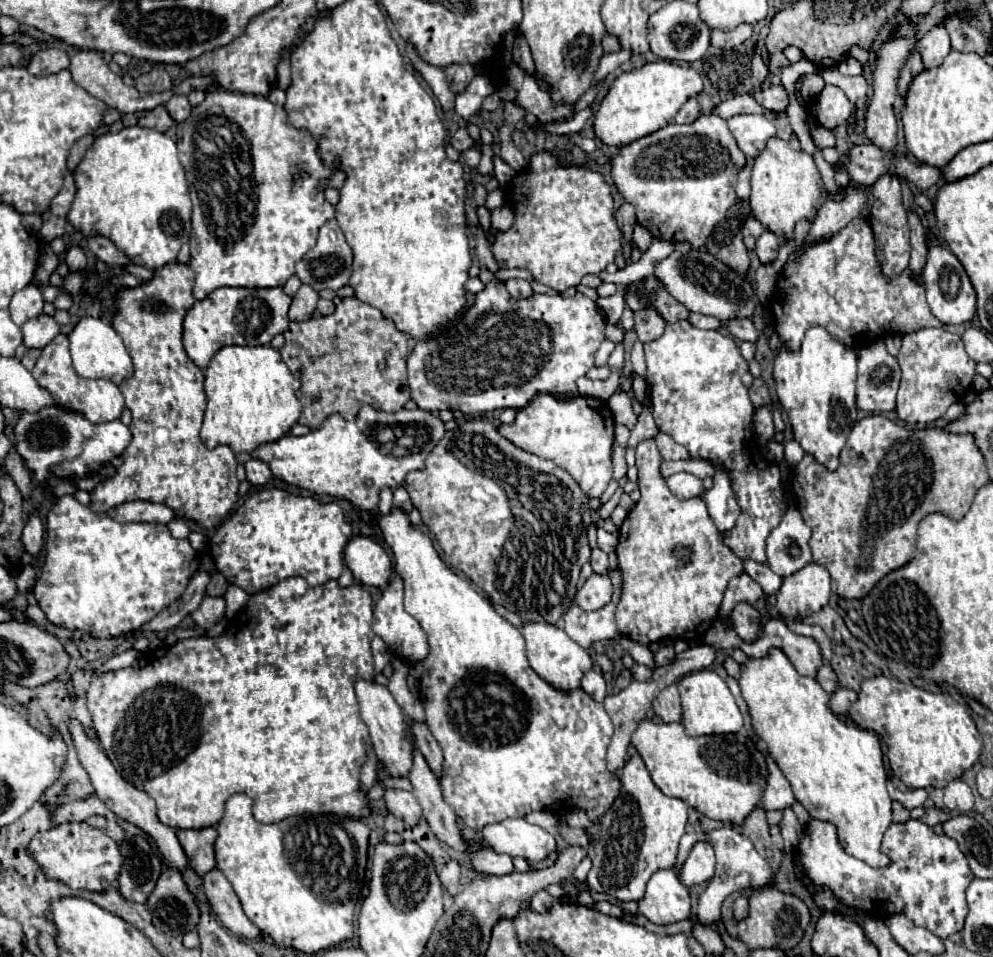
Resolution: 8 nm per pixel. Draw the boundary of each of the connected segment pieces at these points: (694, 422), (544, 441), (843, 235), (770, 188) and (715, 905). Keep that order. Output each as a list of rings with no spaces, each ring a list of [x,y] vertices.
[[[682,319],[666,323],[664,335],[646,343],[644,353],[648,365],[646,383],[658,429],[684,445],[692,457],[706,459],[734,473],[732,487],[738,495],[742,515],[736,527],[722,535],[722,541],[740,559],[764,563],[764,541],[780,523],[786,505],[780,487],[780,469],[766,461],[758,449],[748,449],[754,405],[748,399],[748,389],[740,381],[748,371],[748,363],[740,355],[738,345],[720,329],[704,331],[694,327],[688,319]]]
[[[540,393],[524,409],[518,411],[512,425],[500,425],[500,435],[516,447],[554,461],[566,469],[588,497],[600,497],[612,481],[612,441],[614,419],[608,403],[594,397],[558,399]]]
[[[856,217],[848,223],[848,227],[840,229],[836,235],[822,241],[802,241],[790,253],[786,265],[782,267],[782,275],[774,287],[772,299],[772,315],[774,327],[790,349],[798,349],[804,333],[812,325],[826,327],[838,341],[848,347],[870,345],[870,341],[884,339],[886,335],[906,335],[924,327],[942,327],[942,323],[932,315],[926,301],[926,287],[922,279],[912,279],[912,271],[902,271],[900,275],[886,279],[880,273],[876,255],[874,255],[874,235],[866,217]]]
[[[772,137],[764,151],[760,151],[760,155],[754,159],[750,185],[752,215],[776,235],[792,235],[794,225],[802,217],[816,217],[820,205],[824,203],[820,197],[822,179],[814,159],[802,151],[794,151],[786,141],[778,137]]]
[[[720,827],[720,829],[712,829],[712,831],[690,831],[682,837],[680,841],[680,849],[678,849],[678,861],[676,861],[676,869],[684,863],[684,859],[688,857],[690,849],[698,843],[698,841],[706,841],[714,847],[714,853],[716,853],[716,873],[714,877],[710,879],[708,887],[704,889],[704,893],[700,895],[698,899],[698,921],[702,925],[714,925],[718,919],[720,919],[720,907],[724,903],[724,899],[734,893],[738,889],[736,885],[736,877],[742,875],[742,873],[748,873],[748,879],[750,879],[750,885],[760,889],[760,887],[766,887],[770,885],[770,879],[772,879],[772,869],[768,867],[768,863],[758,855],[758,851],[754,849],[752,841],[740,833],[738,827]]]

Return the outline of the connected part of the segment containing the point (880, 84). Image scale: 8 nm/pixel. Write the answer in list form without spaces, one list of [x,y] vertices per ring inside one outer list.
[[[906,23],[898,29],[896,37],[890,41],[890,43],[884,43],[882,49],[880,49],[880,59],[876,61],[876,67],[874,67],[874,95],[870,99],[870,105],[866,109],[866,129],[864,133],[868,135],[868,139],[878,145],[880,149],[884,151],[890,151],[894,153],[894,147],[896,147],[896,133],[898,133],[898,125],[896,125],[896,117],[894,117],[894,111],[892,111],[892,103],[894,103],[894,97],[896,97],[896,81],[898,81],[898,73],[902,69],[902,65],[906,63],[908,55],[912,53],[914,45],[916,45],[916,25],[914,23]]]

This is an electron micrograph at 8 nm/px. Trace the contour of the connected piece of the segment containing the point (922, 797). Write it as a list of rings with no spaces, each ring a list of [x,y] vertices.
[[[888,783],[888,793],[890,793],[890,797],[892,797],[894,801],[900,801],[906,809],[922,807],[922,805],[926,803],[926,799],[928,799],[926,789],[910,789],[910,791],[902,793],[902,791],[894,789],[894,787],[892,787],[892,783]]]

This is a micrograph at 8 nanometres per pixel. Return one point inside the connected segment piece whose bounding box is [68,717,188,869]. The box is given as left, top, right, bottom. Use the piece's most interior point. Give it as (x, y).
(125, 800)

